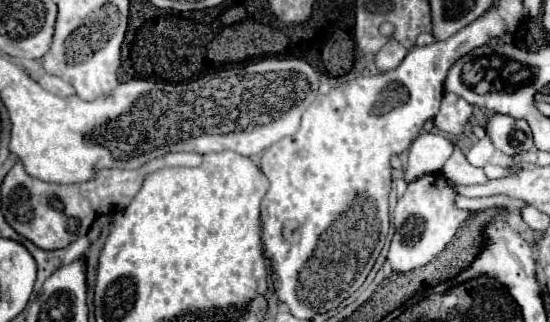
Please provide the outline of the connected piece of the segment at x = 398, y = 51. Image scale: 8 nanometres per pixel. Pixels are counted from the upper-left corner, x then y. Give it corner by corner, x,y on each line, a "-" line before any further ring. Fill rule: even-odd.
390,39
374,57
374,63
380,71
390,71
394,67
398,67
402,63
402,59
406,57
408,49
404,45
400,45
396,39

